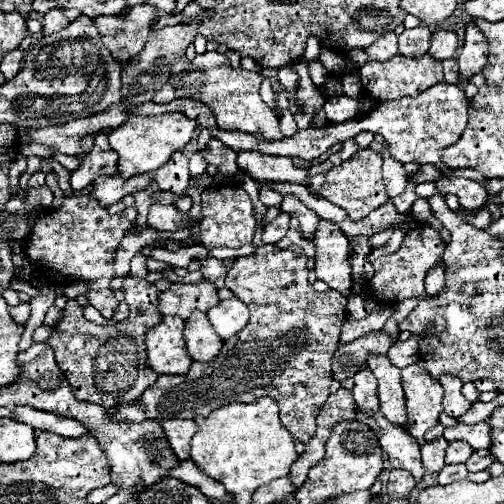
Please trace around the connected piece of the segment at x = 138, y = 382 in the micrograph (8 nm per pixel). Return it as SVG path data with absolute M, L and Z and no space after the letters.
M130 275L124 277L122 291L130 309L130 315L124 321L96 325L82 315L84 307L76 299L68 299L62 319L56 323L48 339L56 353L56 363L70 381L76 399L90 401L106 409L138 399L158 377L158 373L148 367L144 335L162 319L158 311L160 291L154 283L134 279Z

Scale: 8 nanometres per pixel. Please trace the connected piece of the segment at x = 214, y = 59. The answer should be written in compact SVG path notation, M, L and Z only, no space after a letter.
M206 51L196 55L190 63L184 59L172 67L170 79L176 89L176 97L192 97L206 103L216 119L216 125L226 131L244 131L260 135L264 139L284 139L280 131L280 119L276 113L260 99L260 75L246 69L234 69L230 63L220 63L216 51Z

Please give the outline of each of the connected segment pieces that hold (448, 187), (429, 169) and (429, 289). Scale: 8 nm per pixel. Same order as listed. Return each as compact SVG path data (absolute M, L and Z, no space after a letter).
M448 179L444 181L444 189L438 189L442 195L454 193L460 199L460 207L466 211L474 211L486 203L486 189L480 183L470 179Z
M422 165L420 171L414 175L416 183L424 183L424 181L438 181L442 177L442 173L438 171L438 167L432 165Z
M444 265L434 267L432 273L428 273L426 277L426 295L434 297L440 295L442 291L446 291L446 283L444 283Z

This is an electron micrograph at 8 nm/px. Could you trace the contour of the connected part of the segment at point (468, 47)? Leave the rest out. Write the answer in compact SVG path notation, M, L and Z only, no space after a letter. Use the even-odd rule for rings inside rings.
M466 25L466 39L462 45L462 51L458 55L458 77L462 81L468 81L472 75L480 73L486 65L488 57L488 45L480 31L476 31L476 25Z

